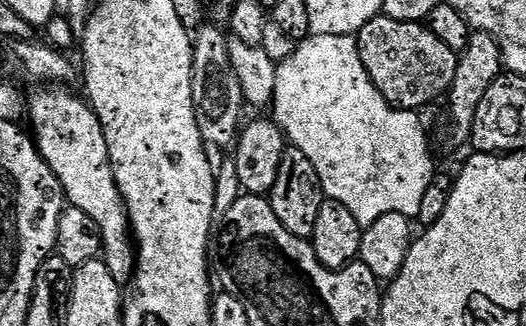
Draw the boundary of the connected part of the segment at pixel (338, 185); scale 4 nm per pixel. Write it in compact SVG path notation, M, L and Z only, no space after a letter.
M310 35L309 39L300 41L294 53L278 63L271 116L285 133L288 143L311 158L311 166L319 170L319 182L326 197L347 206L363 230L383 218L383 214L417 217L423 193L431 186L435 174L425 128L416 111L395 108L379 94L363 66L363 58L359 58L356 35Z

